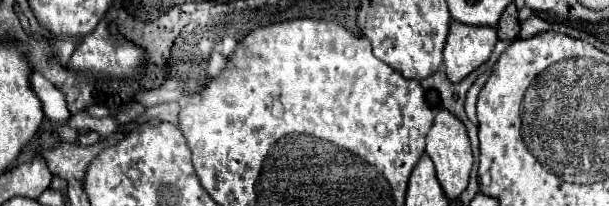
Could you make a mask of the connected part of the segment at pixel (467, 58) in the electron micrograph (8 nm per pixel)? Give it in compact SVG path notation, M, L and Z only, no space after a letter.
M451 21L449 37L443 49L443 63L447 77L457 83L485 63L497 43L495 27L469 27Z

